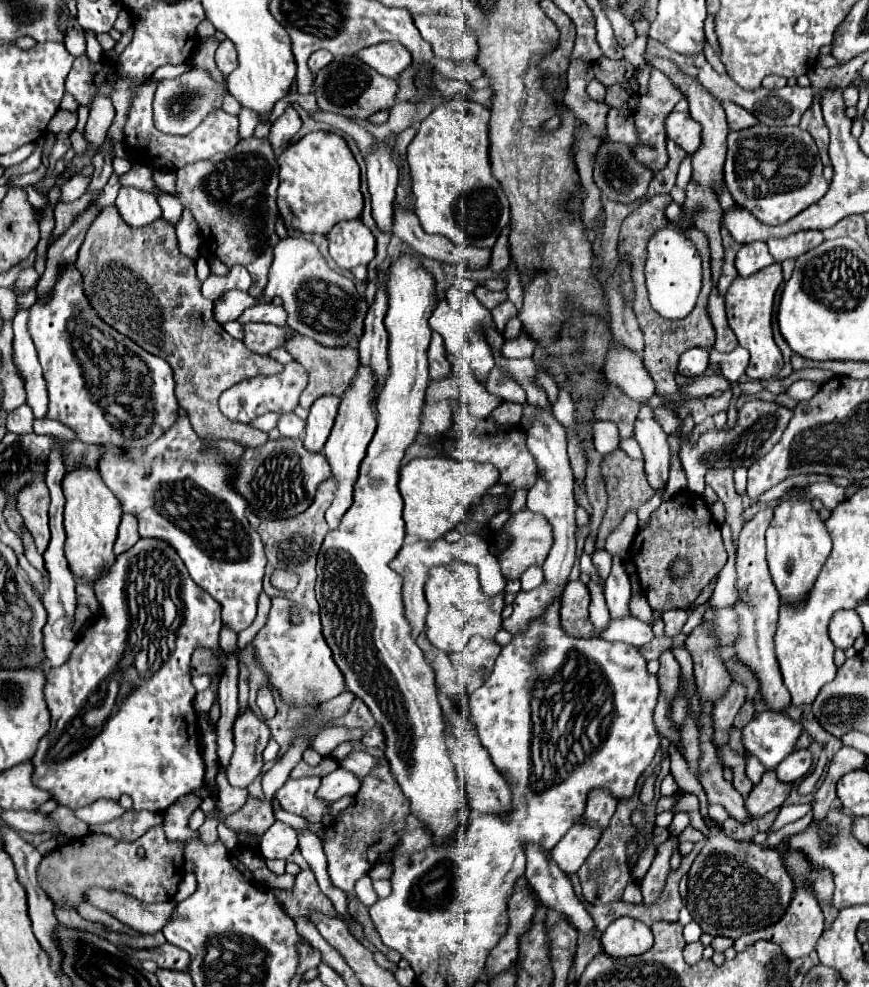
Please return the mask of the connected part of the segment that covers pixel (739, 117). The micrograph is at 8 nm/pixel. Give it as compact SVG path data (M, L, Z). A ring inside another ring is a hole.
M721 103L723 109L725 109L725 115L727 115L727 123L729 123L729 129L731 131L741 131L741 129L747 129L747 127L753 127L757 123L757 119L745 111L743 107L737 107L735 103Z

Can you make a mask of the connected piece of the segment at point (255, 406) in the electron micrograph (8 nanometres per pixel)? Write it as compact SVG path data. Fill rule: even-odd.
M291 361L285 365L283 373L277 373L271 377L253 377L239 385L229 387L227 391L223 391L223 395L219 399L219 407L227 419L239 421L239 423L249 423L255 417L265 415L269 411L291 413L299 405L299 395L303 393L305 387L307 387L307 371L297 361Z

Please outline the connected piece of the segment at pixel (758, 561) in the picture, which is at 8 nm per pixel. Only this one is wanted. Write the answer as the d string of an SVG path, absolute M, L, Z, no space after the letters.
M759 511L751 521L745 523L739 535L739 549L737 549L735 563L737 563L737 587L741 591L741 599L735 605L735 611L739 615L741 635L733 647L737 649L737 657L757 673L767 705L773 711L783 713L785 707L791 703L791 699L789 699L787 687L781 683L781 673L777 667L775 647L773 647L773 635L777 627L781 599L773 585L773 579L767 569L767 559L765 559L765 529L769 523L771 523L771 511Z

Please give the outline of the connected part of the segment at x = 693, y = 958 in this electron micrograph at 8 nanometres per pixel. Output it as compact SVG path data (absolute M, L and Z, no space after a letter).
M697 941L697 943L687 943L683 955L685 955L685 961L687 961L689 965L697 963L697 961L703 957L703 945L701 945L701 941Z

